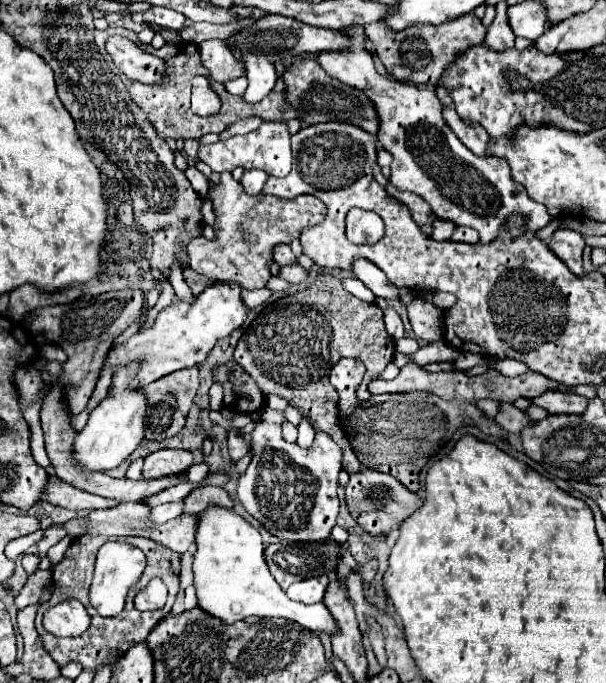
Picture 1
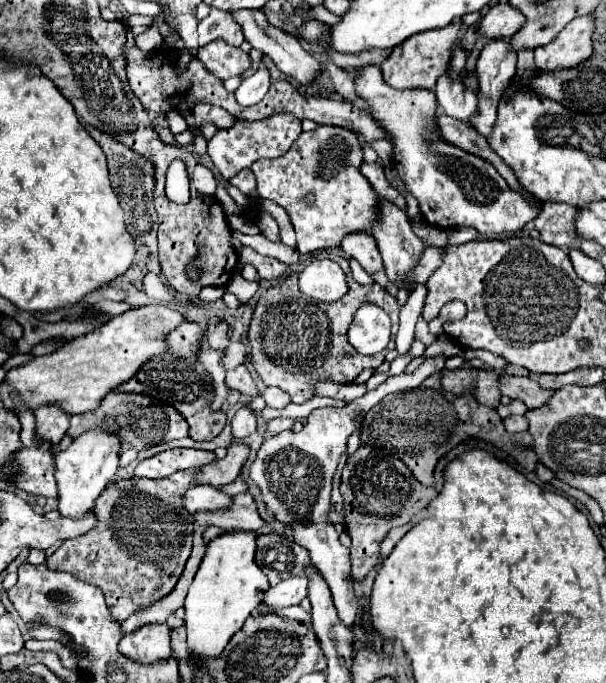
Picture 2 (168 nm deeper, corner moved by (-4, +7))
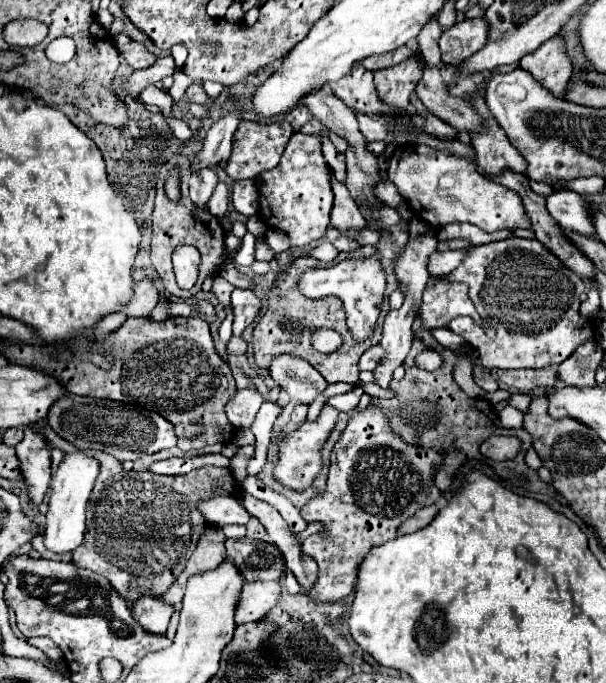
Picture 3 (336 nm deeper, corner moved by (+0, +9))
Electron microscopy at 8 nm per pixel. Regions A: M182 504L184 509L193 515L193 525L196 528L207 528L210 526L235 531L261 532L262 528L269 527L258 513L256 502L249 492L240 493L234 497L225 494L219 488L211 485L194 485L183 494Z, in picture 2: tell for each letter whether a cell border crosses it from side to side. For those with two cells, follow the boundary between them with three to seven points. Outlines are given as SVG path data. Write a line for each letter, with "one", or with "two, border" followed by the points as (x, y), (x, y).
A: two, border (233, 497), (227, 509), (196, 512), (193, 515)

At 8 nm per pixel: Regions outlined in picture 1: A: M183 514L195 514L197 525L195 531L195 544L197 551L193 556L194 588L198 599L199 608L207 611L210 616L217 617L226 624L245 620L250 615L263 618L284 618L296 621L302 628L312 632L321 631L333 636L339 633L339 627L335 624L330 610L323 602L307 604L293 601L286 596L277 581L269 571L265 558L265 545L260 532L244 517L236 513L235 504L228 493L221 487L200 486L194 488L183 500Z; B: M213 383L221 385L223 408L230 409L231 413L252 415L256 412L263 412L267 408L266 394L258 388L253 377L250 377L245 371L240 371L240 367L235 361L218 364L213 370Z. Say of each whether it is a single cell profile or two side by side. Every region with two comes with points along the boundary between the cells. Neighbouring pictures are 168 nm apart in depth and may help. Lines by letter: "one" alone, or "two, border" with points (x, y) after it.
A: two, border (234, 507), (208, 504), (196, 515)
B: one

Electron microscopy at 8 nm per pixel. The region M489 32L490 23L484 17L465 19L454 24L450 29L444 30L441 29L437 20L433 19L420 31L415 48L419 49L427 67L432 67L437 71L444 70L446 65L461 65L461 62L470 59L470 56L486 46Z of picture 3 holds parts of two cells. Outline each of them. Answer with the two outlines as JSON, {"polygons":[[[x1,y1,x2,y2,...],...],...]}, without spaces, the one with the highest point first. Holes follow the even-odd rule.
{"polygons":[[[484,17,465,19,454,24,450,29,444,29,439,41,442,60,450,66,461,65,461,62,470,59,470,56,486,46,487,40,489,40,489,32,490,23]],[[433,19,429,24,426,24,420,35,418,35,415,48,419,49,423,60,427,67,432,67,439,70,446,68,445,61,442,60,439,41,442,37,443,29,439,26,436,19]]]}

